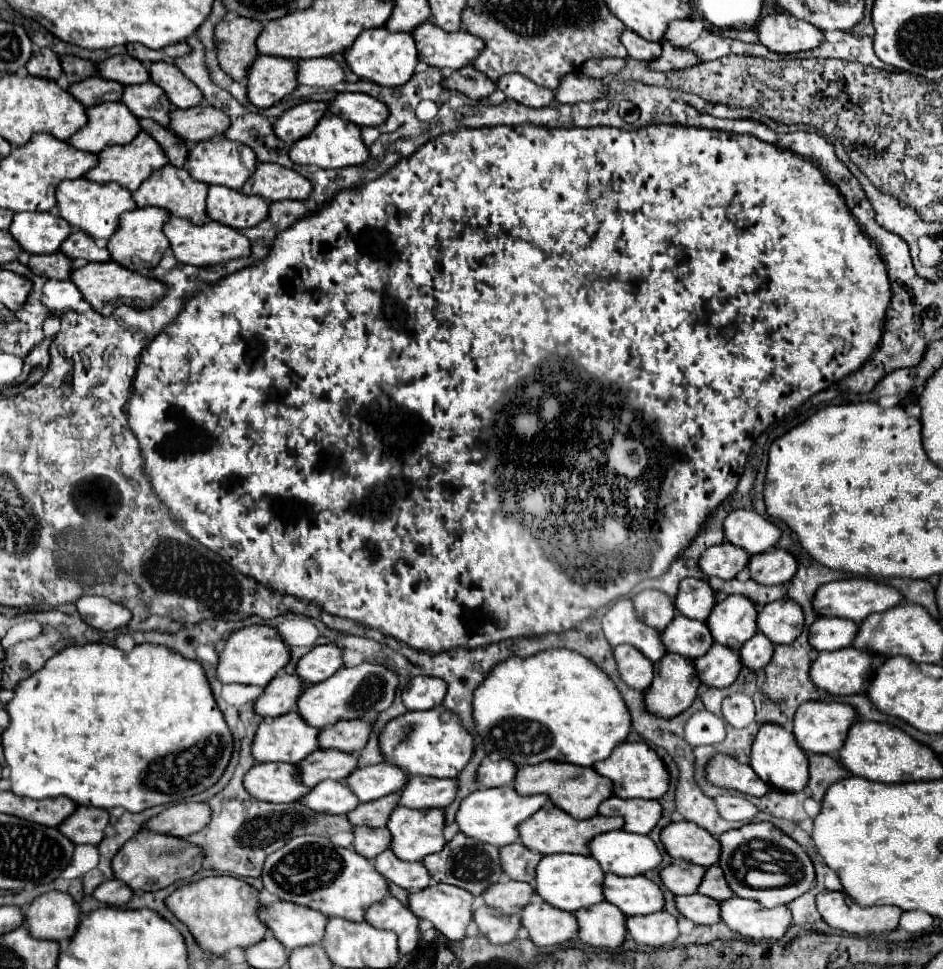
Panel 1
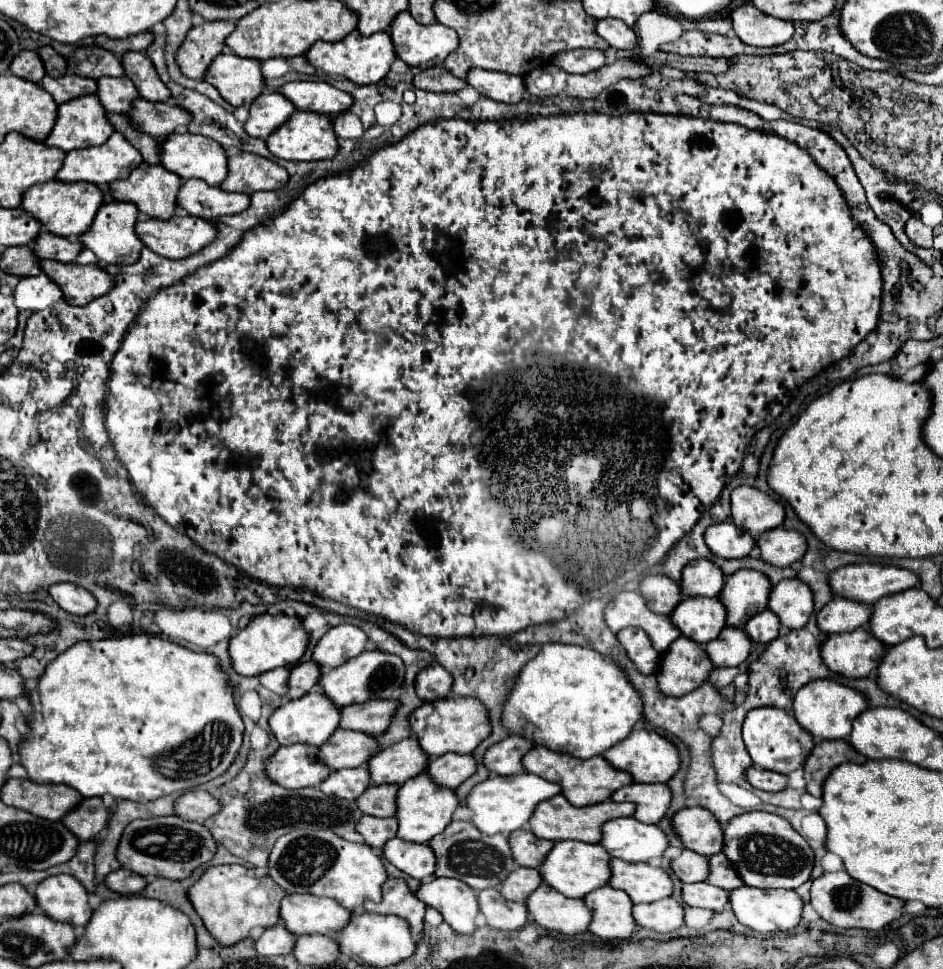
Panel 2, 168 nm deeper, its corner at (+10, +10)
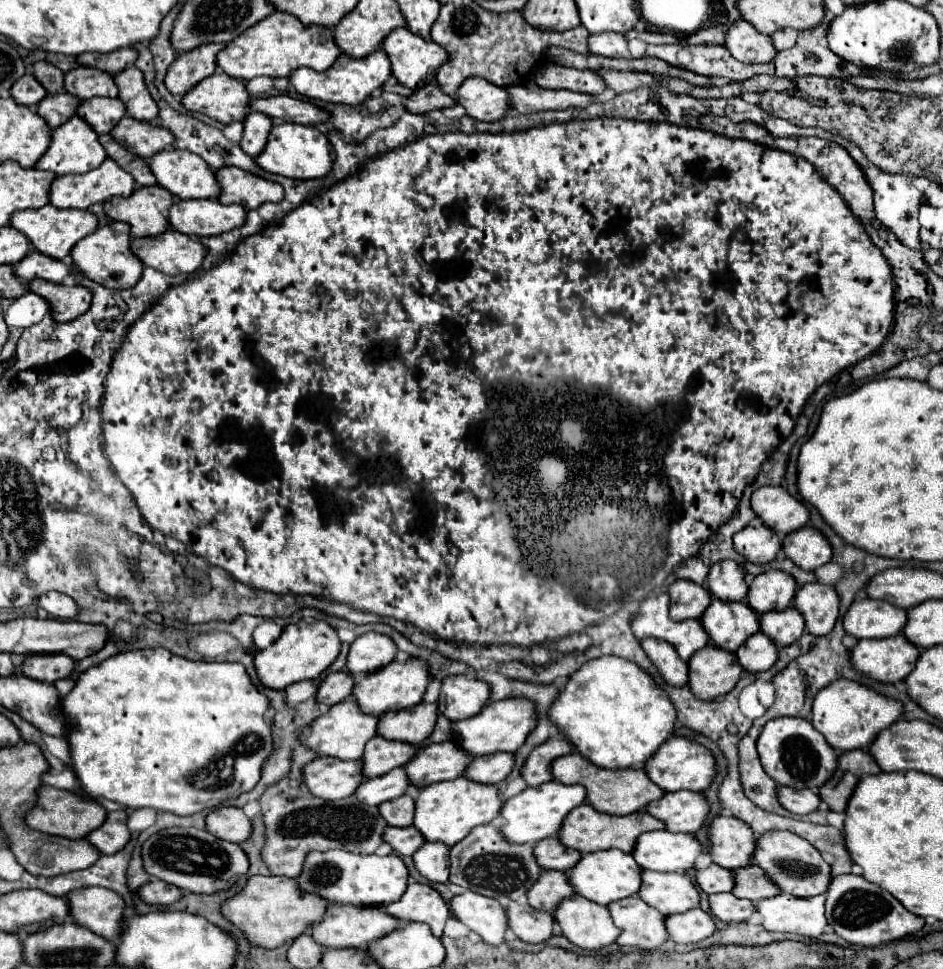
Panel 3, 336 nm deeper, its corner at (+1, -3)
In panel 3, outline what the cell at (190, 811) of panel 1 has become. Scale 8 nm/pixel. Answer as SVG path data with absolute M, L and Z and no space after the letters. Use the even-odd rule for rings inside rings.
M217 807L207 815L207 831L231 843L243 843L251 837L251 819L239 807Z

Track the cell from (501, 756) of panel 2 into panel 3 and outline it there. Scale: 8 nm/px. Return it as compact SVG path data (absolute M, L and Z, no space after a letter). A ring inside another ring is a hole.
M551 737L543 745L533 749L533 753L529 755L529 759L525 761L525 765L521 769L521 775L527 781L527 785L537 787L541 783L551 781L553 779L551 763L557 757L563 757L571 751L575 751L575 747L571 743L567 743L565 737Z

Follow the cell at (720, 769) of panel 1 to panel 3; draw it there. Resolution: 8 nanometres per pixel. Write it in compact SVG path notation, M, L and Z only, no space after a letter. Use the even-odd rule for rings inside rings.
M779 787L777 791L777 797L781 801L781 805L795 813L795 815L807 815L807 813L813 813L819 809L819 803L821 803L821 797L819 793L815 793L813 789L789 789L789 787Z

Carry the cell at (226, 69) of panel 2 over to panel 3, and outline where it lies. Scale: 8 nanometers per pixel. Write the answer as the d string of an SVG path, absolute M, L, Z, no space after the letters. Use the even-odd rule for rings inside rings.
M215 73L183 95L181 105L187 111L203 113L219 123L233 123L245 119L249 93L243 81L237 81L225 73Z

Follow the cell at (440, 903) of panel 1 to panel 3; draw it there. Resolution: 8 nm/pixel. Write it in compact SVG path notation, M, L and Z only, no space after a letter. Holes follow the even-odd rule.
M465 891L451 901L455 917L465 923L471 931L483 937L485 943L501 945L505 931L509 929L507 911L497 899Z

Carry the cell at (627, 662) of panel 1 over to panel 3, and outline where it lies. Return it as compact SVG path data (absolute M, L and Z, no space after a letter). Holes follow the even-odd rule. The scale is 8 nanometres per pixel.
M655 637L643 639L641 643L643 643L645 653L647 653L649 659L657 665L657 669L661 671L663 679L665 679L669 685L677 685L677 687L687 685L689 665L687 665L687 661L683 661L683 659L677 655L677 651L671 647L671 643L665 643L665 641L655 639Z

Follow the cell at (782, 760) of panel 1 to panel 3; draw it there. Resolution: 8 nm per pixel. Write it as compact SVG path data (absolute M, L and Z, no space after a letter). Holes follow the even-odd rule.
M801 717L771 719L757 739L757 751L763 769L771 775L771 779L775 779L777 785L787 785L793 789L819 789L833 777L839 761L827 739L811 725L811 721Z

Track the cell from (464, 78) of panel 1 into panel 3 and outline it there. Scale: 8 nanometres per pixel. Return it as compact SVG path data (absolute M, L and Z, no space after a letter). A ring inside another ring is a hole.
M425 85L417 91L413 91L413 95L409 99L405 99L405 109L409 113L427 113L433 109L445 109L445 107L453 107L455 99L445 95L439 85Z

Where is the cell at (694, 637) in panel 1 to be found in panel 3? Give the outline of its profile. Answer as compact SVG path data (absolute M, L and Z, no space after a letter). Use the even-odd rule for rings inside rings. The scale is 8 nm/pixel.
M713 599L701 617L701 623L715 647L737 651L745 639L759 631L759 615L747 603L721 603Z

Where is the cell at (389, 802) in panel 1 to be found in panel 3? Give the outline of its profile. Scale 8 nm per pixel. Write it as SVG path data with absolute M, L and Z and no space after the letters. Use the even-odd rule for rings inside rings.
M401 795L393 801L381 803L379 811L391 827L409 827L413 825L413 797Z

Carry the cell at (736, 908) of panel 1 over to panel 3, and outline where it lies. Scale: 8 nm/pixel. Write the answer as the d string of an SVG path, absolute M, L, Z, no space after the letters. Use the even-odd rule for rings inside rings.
M781 893L777 897L759 901L755 907L763 915L763 927L767 931L819 937L827 925L825 895L803 899Z

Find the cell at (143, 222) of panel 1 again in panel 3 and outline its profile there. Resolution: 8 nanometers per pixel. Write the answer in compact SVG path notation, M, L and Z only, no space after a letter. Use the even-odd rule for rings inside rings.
M111 221L109 225L99 227L93 235L87 235L85 239L81 239L73 247L73 251L71 251L73 265L81 275L85 275L87 279L91 279L91 281L95 281L95 283L99 283L103 287L109 287L109 289L131 289L139 281L143 265L131 253L129 243L131 243L129 225L121 223L121 221Z

